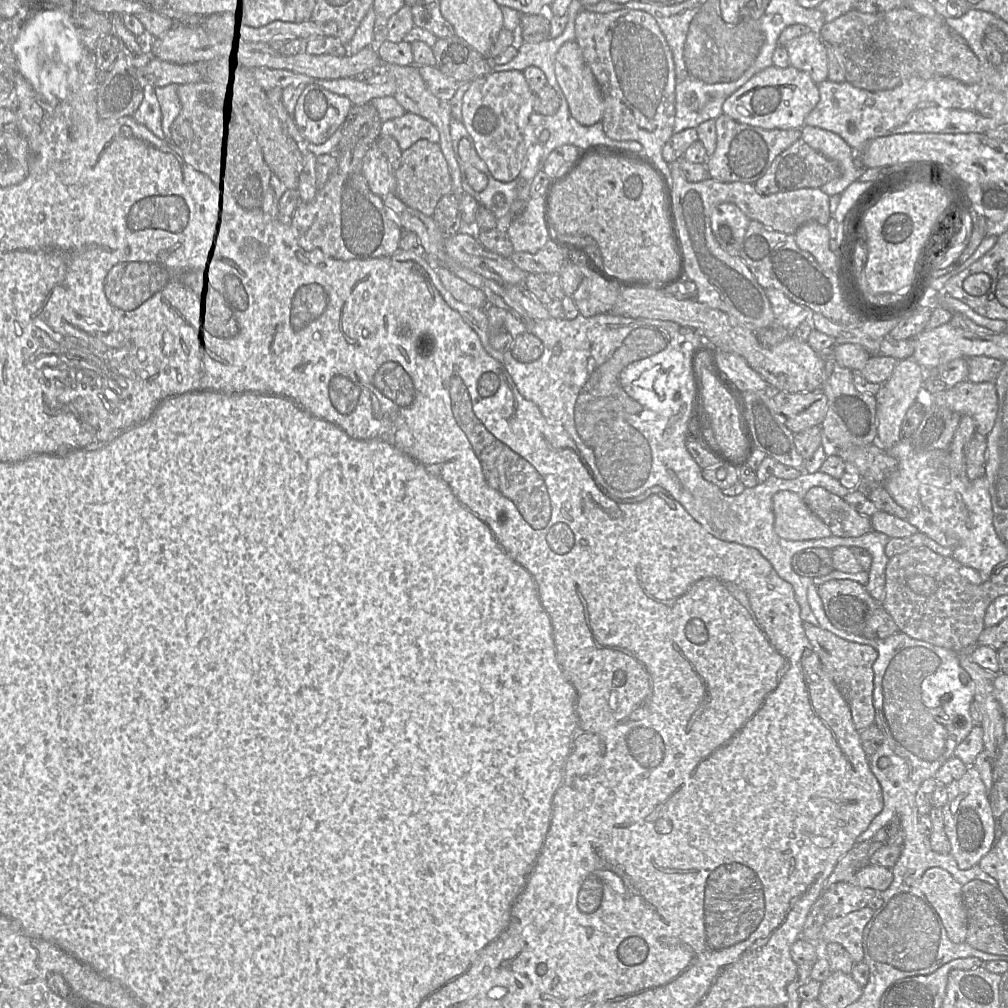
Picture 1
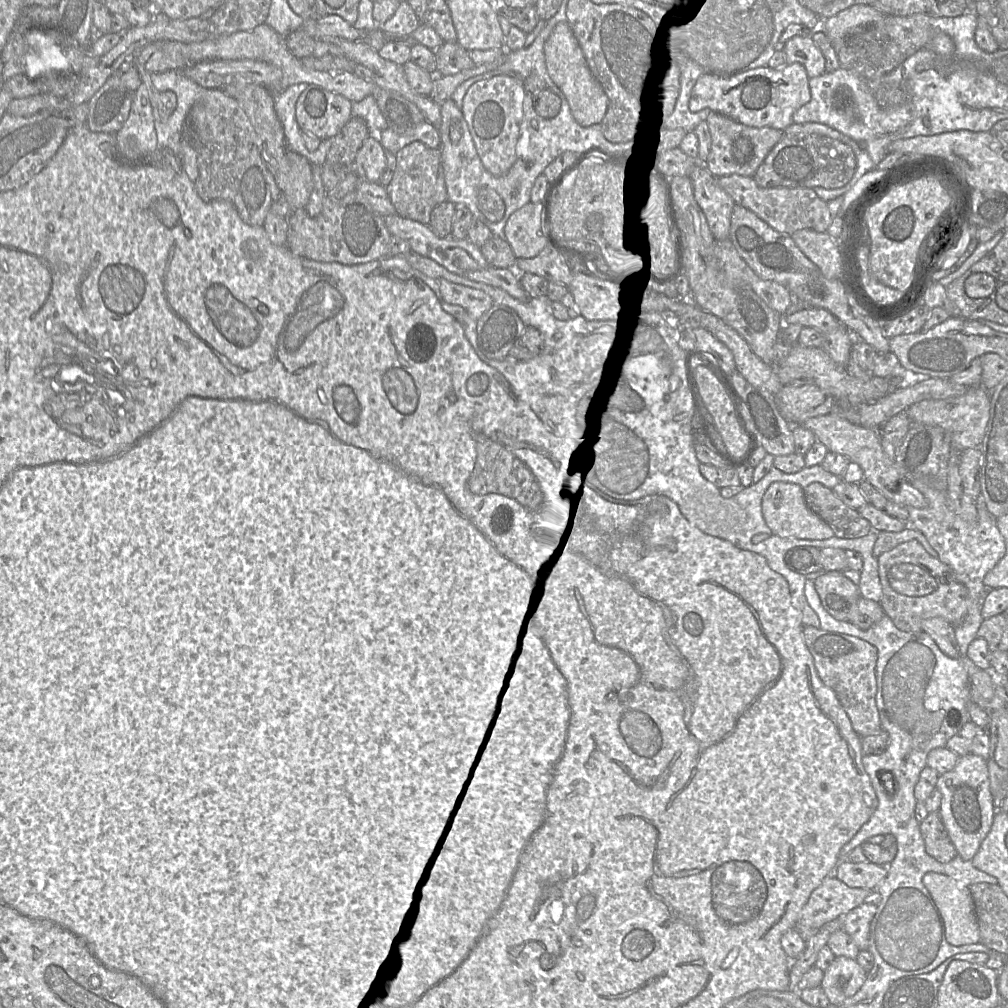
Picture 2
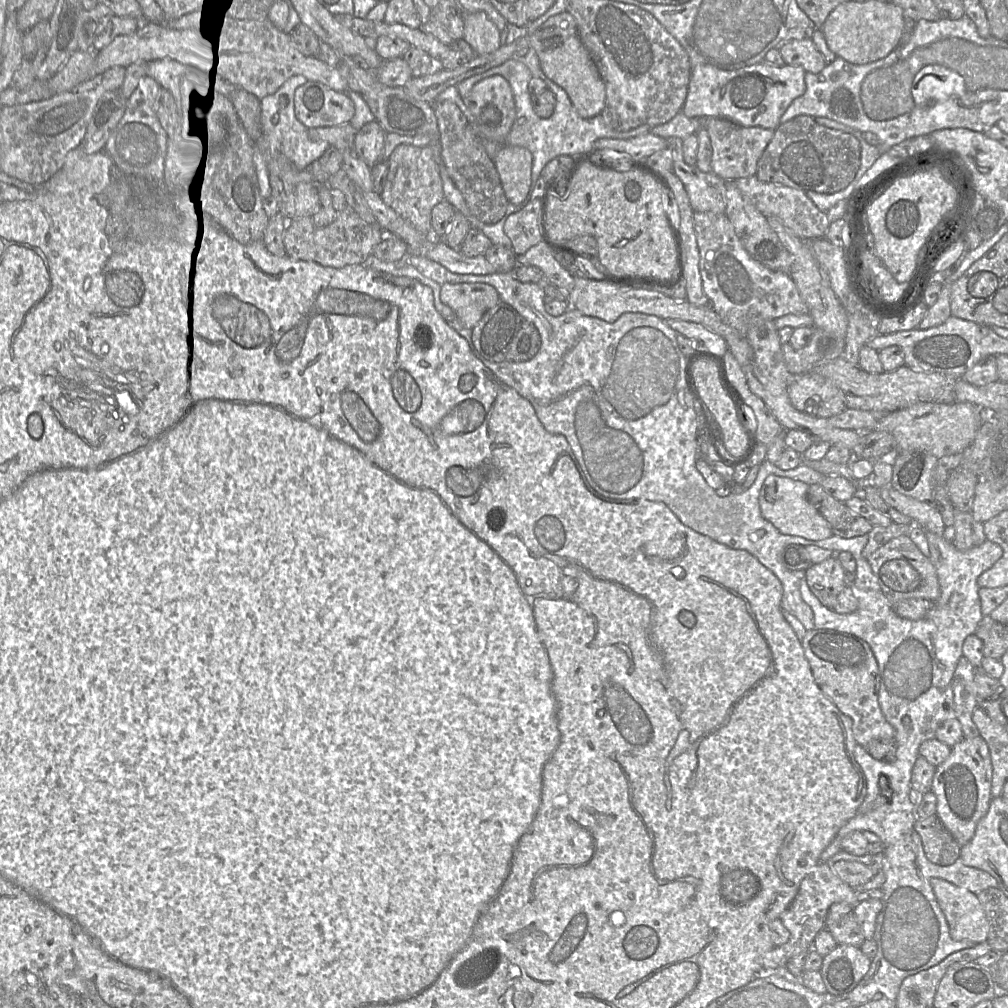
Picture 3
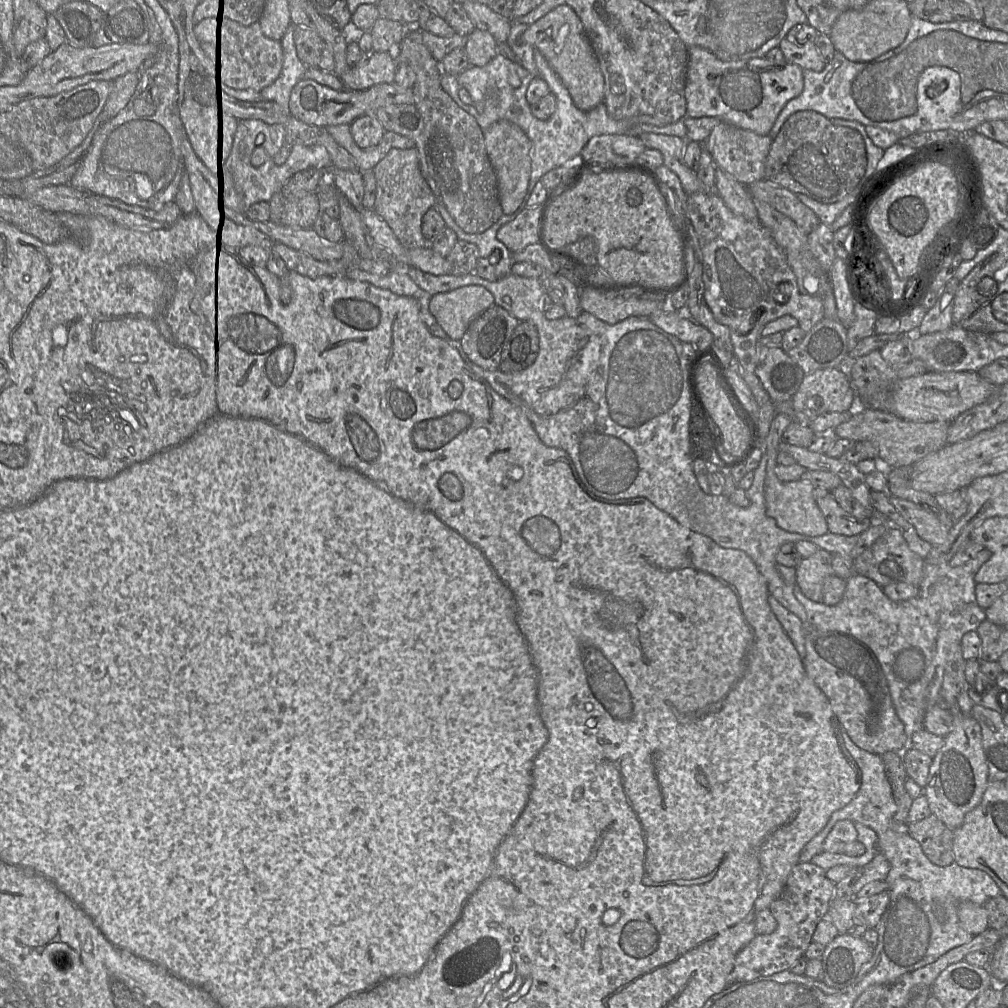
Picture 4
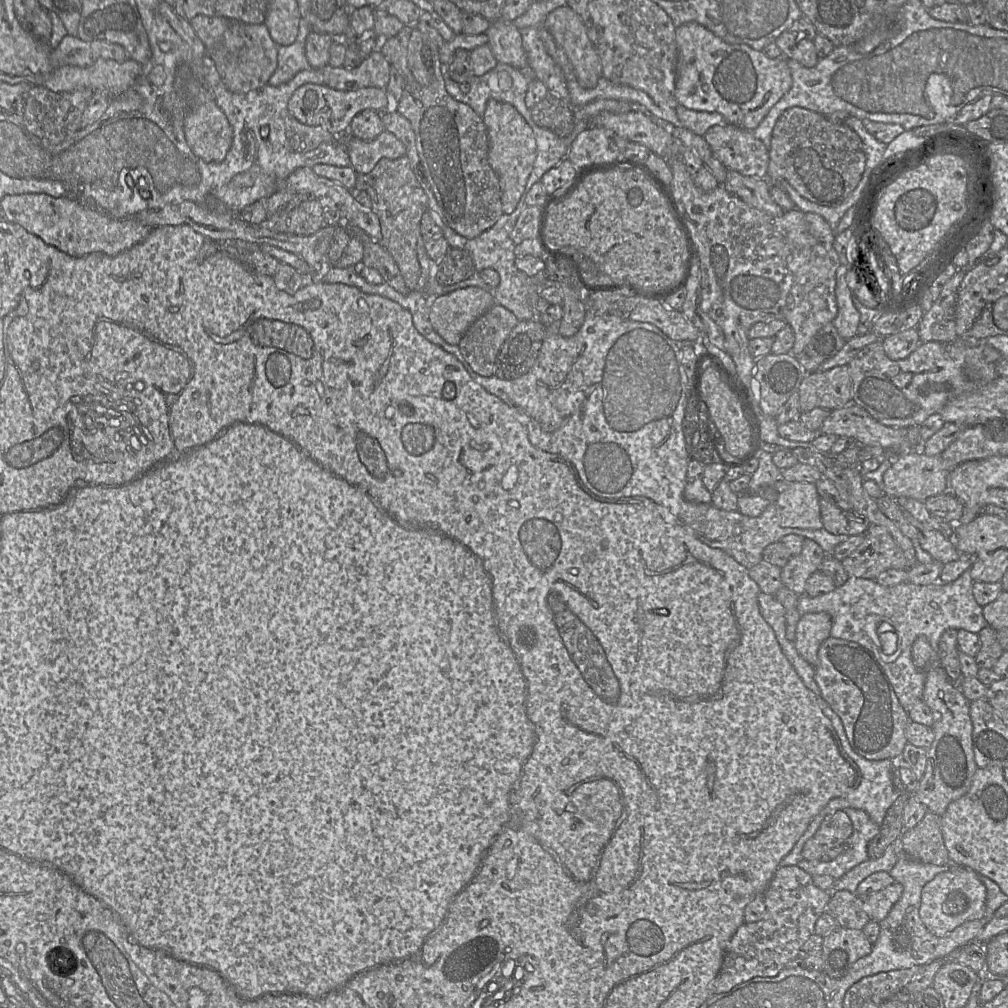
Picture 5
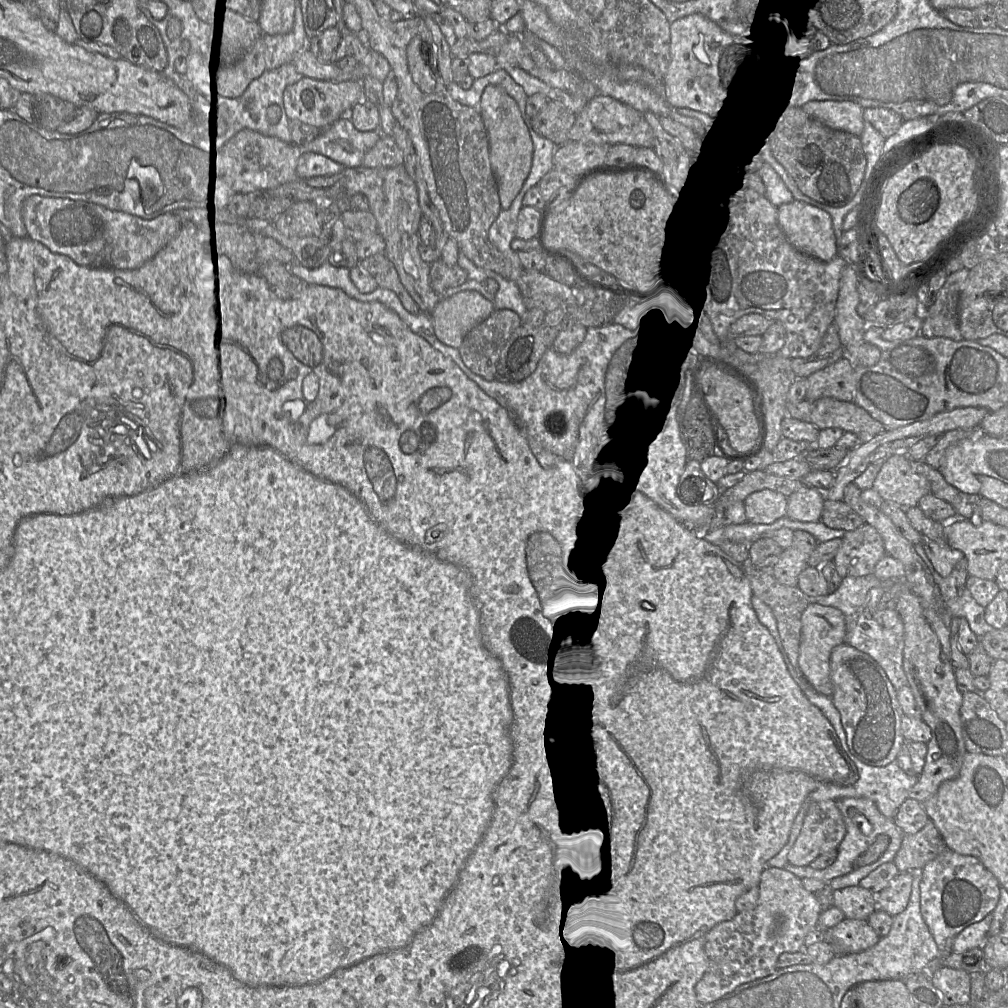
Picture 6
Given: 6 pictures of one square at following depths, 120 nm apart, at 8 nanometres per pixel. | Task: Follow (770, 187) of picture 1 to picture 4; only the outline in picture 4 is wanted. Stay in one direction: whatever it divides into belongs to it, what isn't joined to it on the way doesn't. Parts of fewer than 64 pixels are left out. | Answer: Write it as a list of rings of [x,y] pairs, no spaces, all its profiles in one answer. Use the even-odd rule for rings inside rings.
[[[799,110],[784,122],[772,140],[765,160],[764,179],[823,204],[841,201],[861,181],[867,166],[865,142],[850,127],[834,125],[813,110]]]

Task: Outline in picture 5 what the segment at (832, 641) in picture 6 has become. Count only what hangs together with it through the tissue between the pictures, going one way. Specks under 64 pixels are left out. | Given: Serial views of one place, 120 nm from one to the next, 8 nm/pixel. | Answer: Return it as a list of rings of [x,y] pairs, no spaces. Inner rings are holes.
[[[824,612],[807,613],[798,622],[794,645],[812,667],[818,664],[819,648],[830,637],[831,628],[831,616]]]

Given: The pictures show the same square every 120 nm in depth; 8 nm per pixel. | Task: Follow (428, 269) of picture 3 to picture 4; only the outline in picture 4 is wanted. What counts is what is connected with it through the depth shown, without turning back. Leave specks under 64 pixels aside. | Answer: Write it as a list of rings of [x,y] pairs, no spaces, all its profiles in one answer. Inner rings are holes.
[[[405,267],[410,278],[423,290],[431,295],[448,292],[461,286],[479,285],[476,273],[466,275],[433,275],[415,267]]]

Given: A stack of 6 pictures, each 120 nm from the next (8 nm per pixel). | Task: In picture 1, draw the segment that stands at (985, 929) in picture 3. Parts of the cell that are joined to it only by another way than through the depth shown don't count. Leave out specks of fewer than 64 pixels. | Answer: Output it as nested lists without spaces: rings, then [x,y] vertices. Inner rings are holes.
[[[940,867],[926,870],[920,882],[920,890],[941,919],[949,939],[957,944],[966,942],[968,929],[962,886]]]

